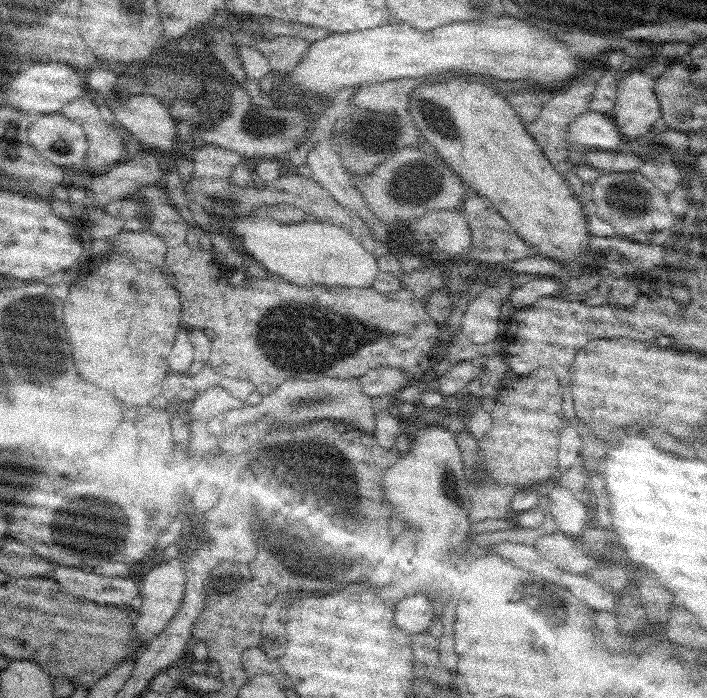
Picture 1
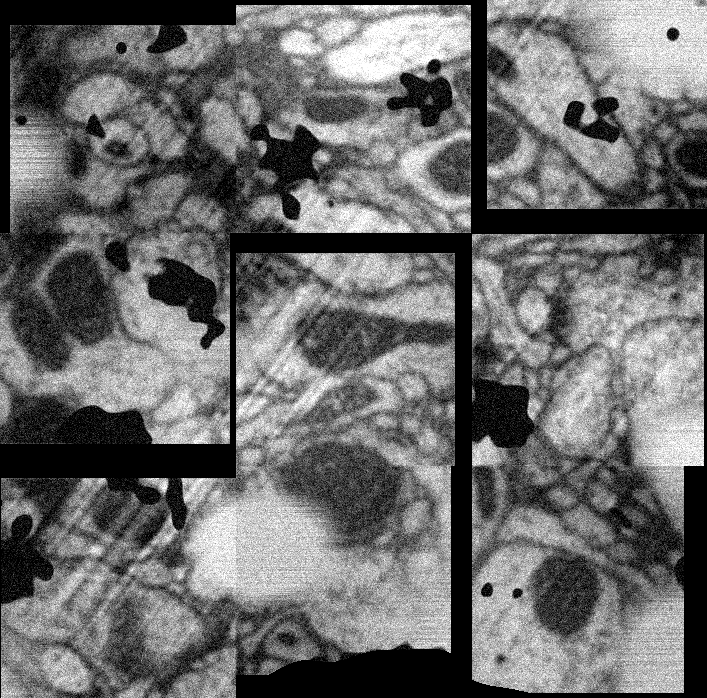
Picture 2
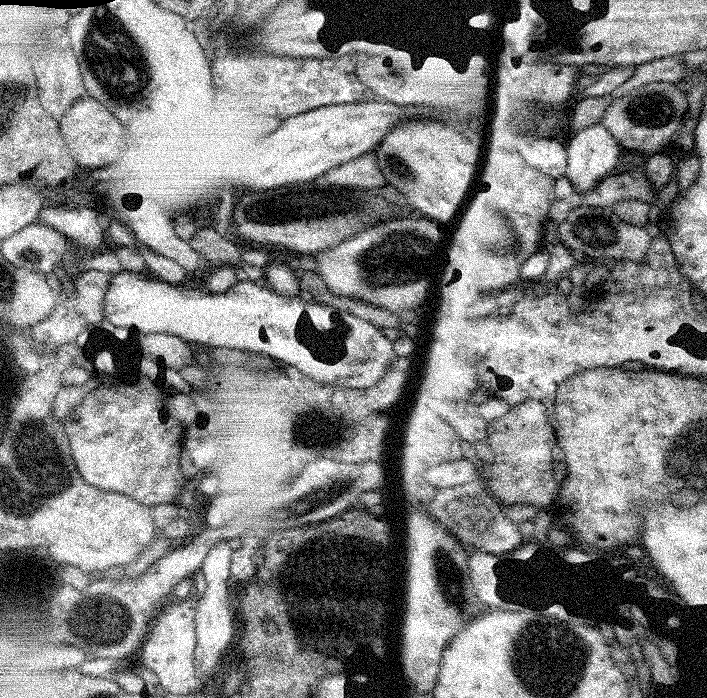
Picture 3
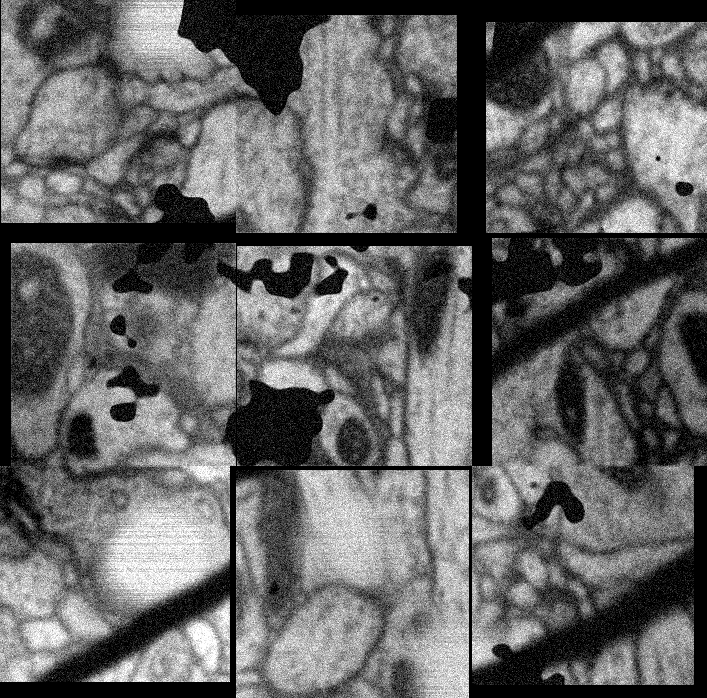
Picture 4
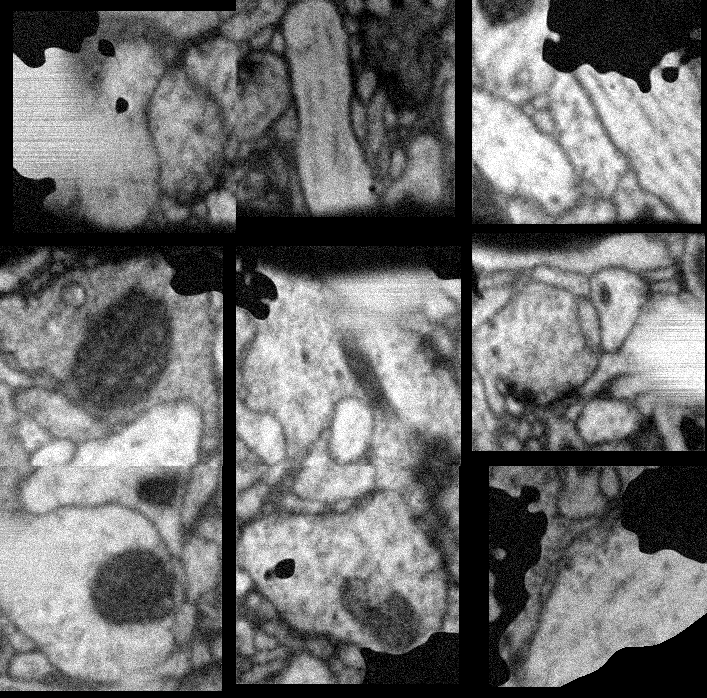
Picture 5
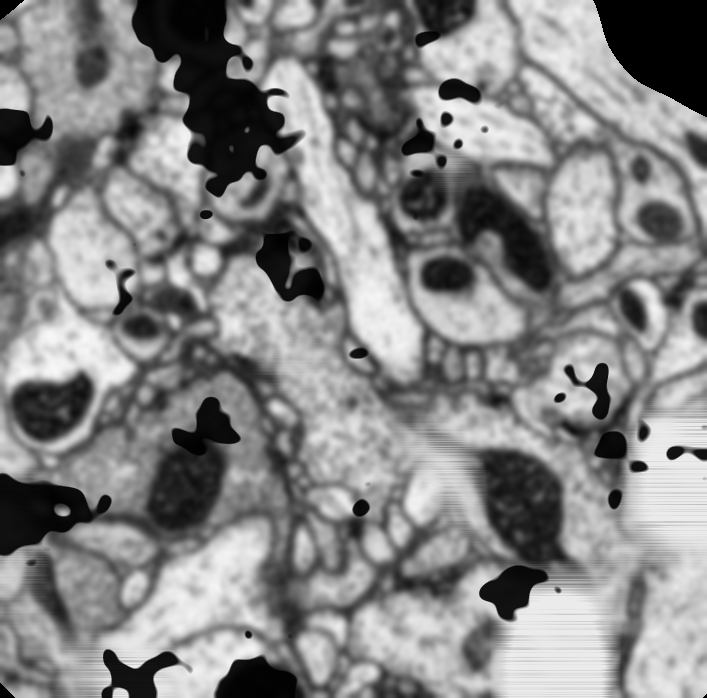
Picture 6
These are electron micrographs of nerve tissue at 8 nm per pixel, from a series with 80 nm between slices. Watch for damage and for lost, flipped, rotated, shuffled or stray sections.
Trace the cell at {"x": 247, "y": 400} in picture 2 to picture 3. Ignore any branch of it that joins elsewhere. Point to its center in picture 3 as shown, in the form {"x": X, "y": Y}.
{"x": 227, "y": 507}

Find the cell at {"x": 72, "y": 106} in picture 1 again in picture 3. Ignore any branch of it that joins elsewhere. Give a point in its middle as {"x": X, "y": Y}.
{"x": 82, "y": 225}

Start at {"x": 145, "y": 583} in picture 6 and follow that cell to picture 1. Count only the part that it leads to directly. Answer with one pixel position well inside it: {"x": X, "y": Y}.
{"x": 413, "y": 614}

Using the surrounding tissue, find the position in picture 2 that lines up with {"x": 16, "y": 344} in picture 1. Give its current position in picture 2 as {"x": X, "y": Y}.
{"x": 66, "y": 295}

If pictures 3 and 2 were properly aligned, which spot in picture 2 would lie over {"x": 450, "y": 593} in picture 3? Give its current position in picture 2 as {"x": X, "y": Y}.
{"x": 486, "y": 531}

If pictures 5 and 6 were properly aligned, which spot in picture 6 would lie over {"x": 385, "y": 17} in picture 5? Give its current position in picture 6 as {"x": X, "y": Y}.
{"x": 353, "y": 57}

